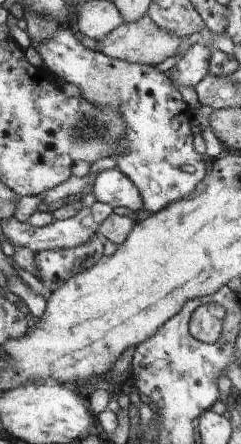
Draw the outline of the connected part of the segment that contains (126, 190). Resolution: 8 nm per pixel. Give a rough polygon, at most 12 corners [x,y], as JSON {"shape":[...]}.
{"shape":[[117,168],[97,173],[96,200],[143,209],[139,189]]}

